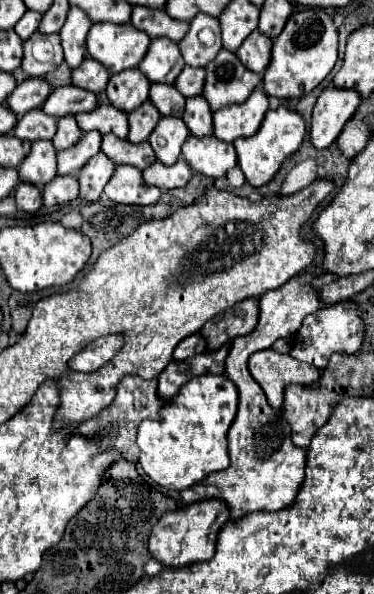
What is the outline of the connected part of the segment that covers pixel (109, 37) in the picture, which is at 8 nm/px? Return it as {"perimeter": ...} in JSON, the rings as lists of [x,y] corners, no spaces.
{"perimeter":[[[95,23],[87,35],[89,57],[99,61],[111,75],[139,65],[151,39],[135,31],[131,23]]]}

